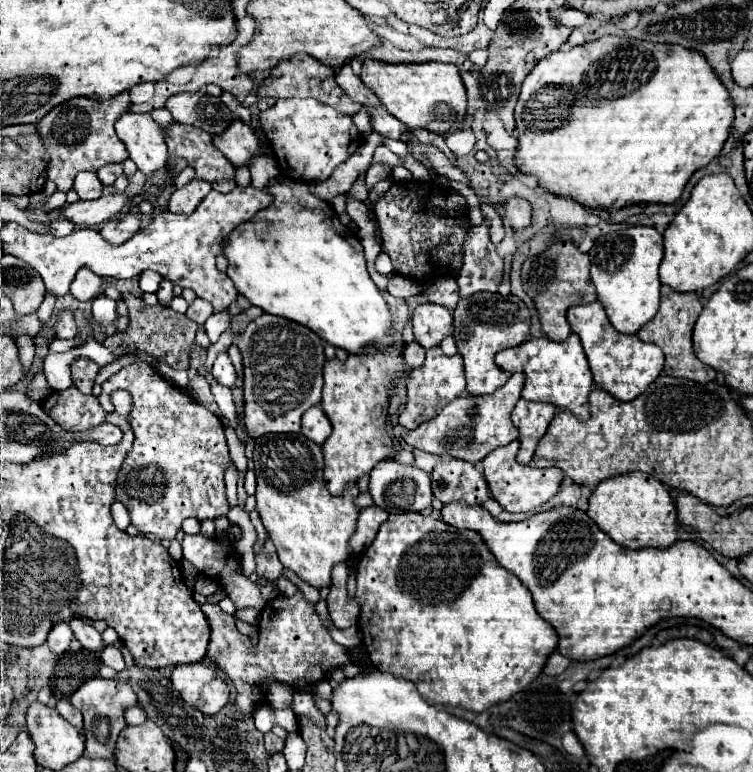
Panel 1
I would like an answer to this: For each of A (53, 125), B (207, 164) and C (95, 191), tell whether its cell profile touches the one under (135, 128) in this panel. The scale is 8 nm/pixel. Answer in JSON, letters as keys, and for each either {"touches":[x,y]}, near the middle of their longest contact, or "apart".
{"A":{"touches":[117,133]},"B":{"touches":[166,144]},"C":"apart"}

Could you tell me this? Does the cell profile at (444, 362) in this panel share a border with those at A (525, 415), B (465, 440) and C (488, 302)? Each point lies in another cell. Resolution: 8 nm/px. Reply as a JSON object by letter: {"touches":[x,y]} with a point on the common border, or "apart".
{"A":"apart","B":{"touches":[433,416]},"C":{"touches":[463,370]}}

